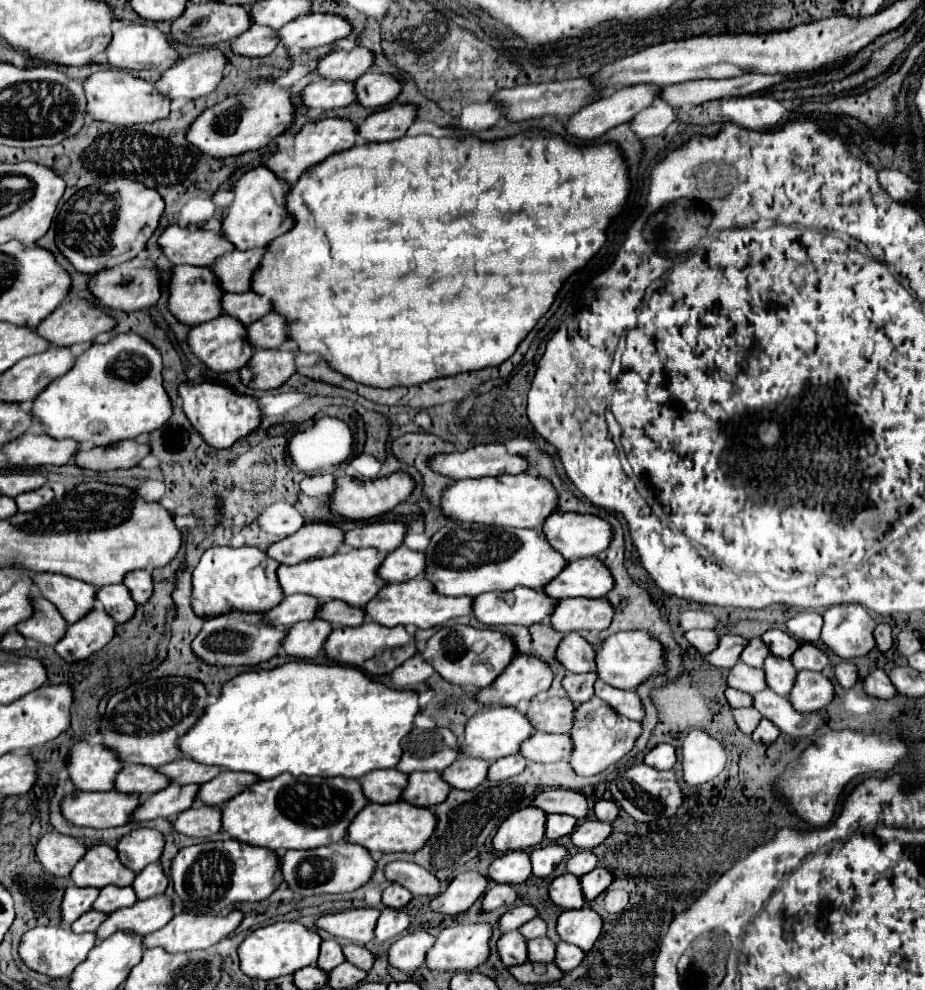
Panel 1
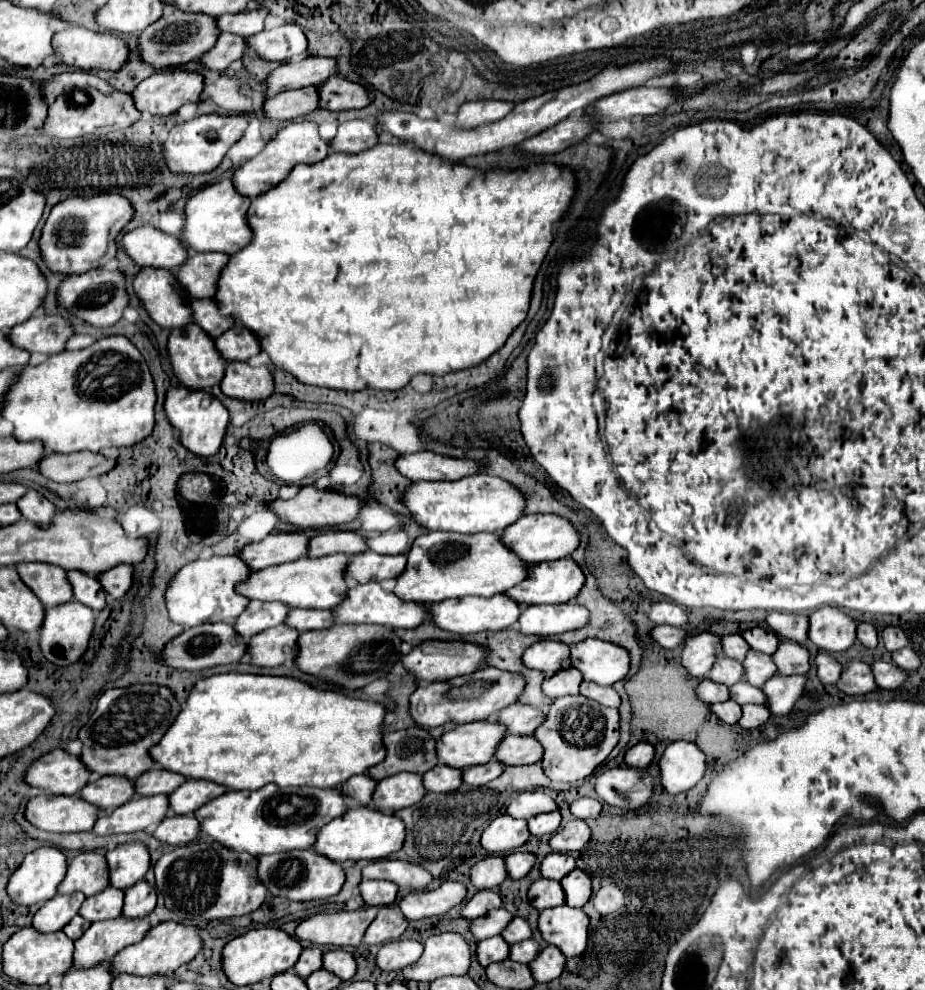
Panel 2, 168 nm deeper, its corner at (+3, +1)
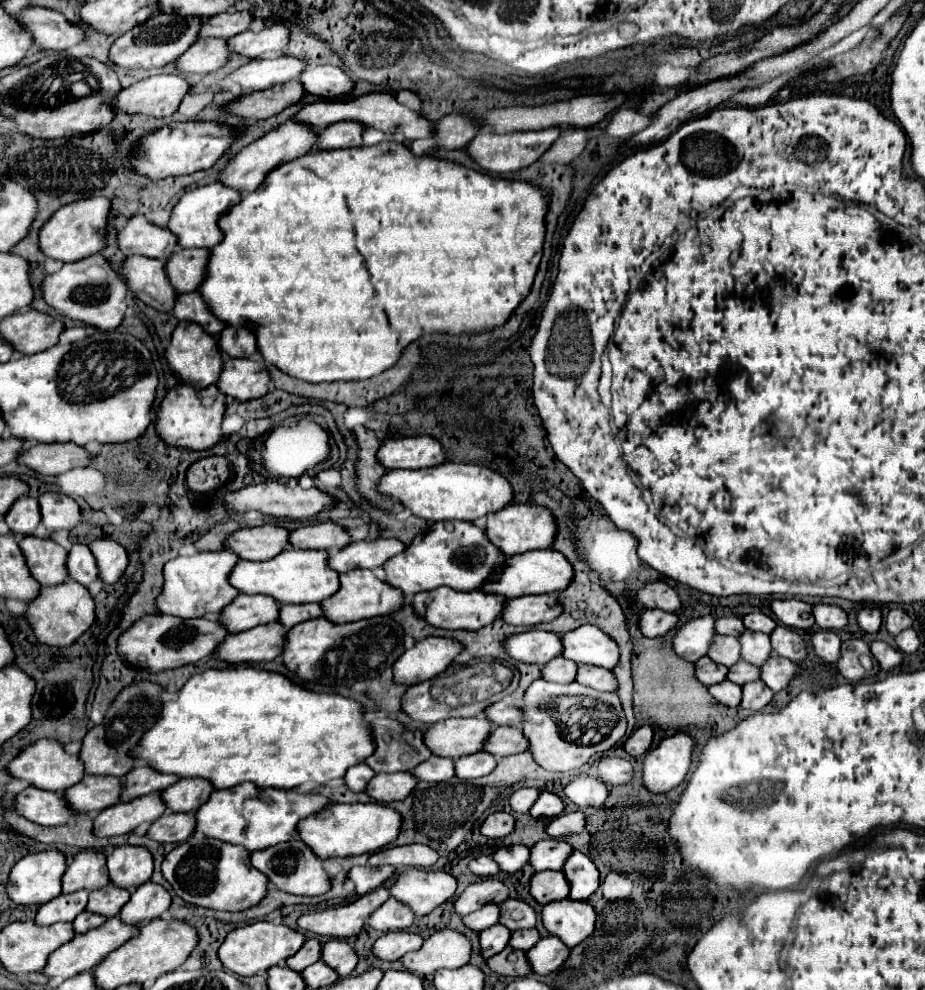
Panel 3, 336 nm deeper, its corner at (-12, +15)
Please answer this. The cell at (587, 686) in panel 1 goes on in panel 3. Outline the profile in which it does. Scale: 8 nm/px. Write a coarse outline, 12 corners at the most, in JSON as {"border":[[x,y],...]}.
{"border":[[564,656],[542,666],[542,678],[568,684],[576,678],[576,662]]}

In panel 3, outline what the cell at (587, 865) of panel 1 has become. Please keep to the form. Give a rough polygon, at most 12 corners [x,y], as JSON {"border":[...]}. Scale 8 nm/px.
{"border":[[540,840],[530,848],[536,872],[562,870],[574,848],[566,840]]}

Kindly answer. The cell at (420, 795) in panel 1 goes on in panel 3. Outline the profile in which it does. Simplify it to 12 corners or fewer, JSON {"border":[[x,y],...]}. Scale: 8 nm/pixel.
{"border":[[412,772],[376,774],[366,792],[390,804],[416,788]]}

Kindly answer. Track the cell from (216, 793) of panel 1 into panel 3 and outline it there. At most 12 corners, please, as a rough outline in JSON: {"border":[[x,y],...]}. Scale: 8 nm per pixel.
{"border":[[182,778],[164,790],[174,812],[196,812],[214,786],[202,778]]}

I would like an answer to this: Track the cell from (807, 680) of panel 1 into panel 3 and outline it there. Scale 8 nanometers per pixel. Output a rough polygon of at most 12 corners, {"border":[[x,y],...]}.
{"border":[[772,656],[762,666],[762,682],[782,692],[800,666],[782,656]]}

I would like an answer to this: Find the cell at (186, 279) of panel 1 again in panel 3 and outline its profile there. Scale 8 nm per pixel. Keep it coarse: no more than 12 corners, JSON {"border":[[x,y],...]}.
{"border":[[128,256],[128,290],[160,312],[172,312],[178,292],[164,262]]}

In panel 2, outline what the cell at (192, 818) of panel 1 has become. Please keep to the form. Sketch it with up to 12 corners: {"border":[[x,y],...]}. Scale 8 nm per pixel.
{"border":[[169,814],[153,836],[169,846],[185,846],[199,834],[193,814]]}

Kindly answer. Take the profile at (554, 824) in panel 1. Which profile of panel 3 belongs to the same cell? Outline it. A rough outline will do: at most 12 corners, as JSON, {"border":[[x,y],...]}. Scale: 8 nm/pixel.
{"border":[[542,792],[530,810],[536,820],[552,820],[564,812],[564,802]]}

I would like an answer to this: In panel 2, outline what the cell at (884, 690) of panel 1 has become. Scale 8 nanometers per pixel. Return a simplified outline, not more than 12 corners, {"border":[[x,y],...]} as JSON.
{"border":[[869,664],[843,666],[837,688],[861,696],[877,690]]}

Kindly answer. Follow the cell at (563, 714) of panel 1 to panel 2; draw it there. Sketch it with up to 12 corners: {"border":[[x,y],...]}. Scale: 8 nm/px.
{"border":[[511,704],[499,712],[507,734],[525,736],[545,714],[529,704]]}

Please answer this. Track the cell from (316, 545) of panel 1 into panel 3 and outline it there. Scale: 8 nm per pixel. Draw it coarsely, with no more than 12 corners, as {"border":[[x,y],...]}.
{"border":[[264,524],[236,530],[226,546],[262,562],[290,546],[290,532]]}

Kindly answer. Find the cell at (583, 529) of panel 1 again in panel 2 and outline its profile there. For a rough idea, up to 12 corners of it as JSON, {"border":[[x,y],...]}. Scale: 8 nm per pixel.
{"border":[[555,514],[521,516],[501,534],[523,562],[567,558],[579,534]]}

